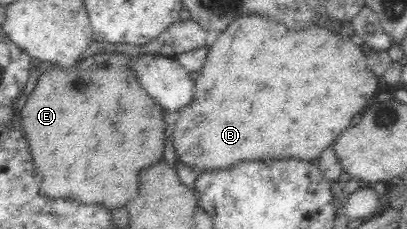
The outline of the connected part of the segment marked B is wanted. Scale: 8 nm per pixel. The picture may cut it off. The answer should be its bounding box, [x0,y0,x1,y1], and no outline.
[171,16,379,174]

